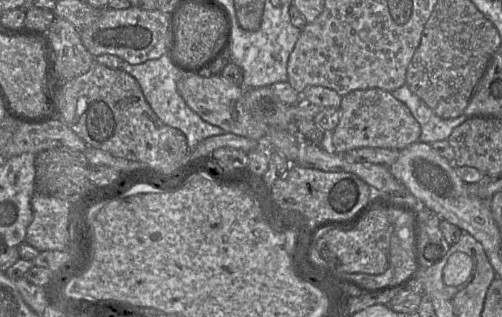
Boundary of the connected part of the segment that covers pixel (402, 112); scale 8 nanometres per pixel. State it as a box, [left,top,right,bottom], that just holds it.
[328,88,420,154]

